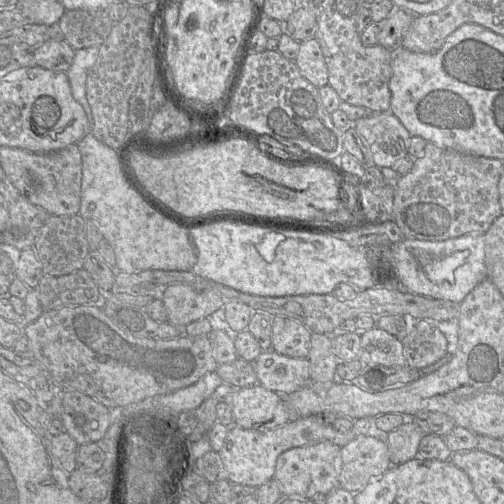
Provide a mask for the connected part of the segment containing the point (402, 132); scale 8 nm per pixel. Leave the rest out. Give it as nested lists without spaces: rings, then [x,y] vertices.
[[[391,112],[372,113],[352,123],[367,143],[374,166],[393,167],[408,154],[412,136]]]

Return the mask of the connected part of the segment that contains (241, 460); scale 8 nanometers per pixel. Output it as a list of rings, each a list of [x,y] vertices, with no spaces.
[[[312,415],[290,419],[282,426],[265,431],[244,429],[232,425],[229,427],[224,443],[218,453],[227,472],[227,479],[231,483],[259,487],[274,477],[276,461],[279,455],[286,450],[324,441],[343,447],[362,435],[385,437],[386,434],[376,427],[375,417],[356,419],[349,431],[340,432],[332,425],[326,424],[322,416]]]

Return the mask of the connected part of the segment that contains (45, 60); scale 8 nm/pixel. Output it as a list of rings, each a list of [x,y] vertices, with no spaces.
[[[64,40],[48,41],[33,49],[35,65],[52,71],[67,72],[75,56],[75,50]]]

